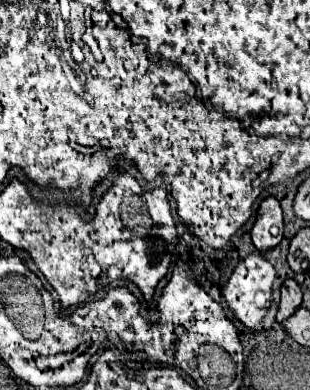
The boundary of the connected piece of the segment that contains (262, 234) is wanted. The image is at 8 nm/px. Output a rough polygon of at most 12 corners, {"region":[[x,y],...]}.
{"region":[[262,200],[250,232],[260,252],[282,240],[280,202]]}

